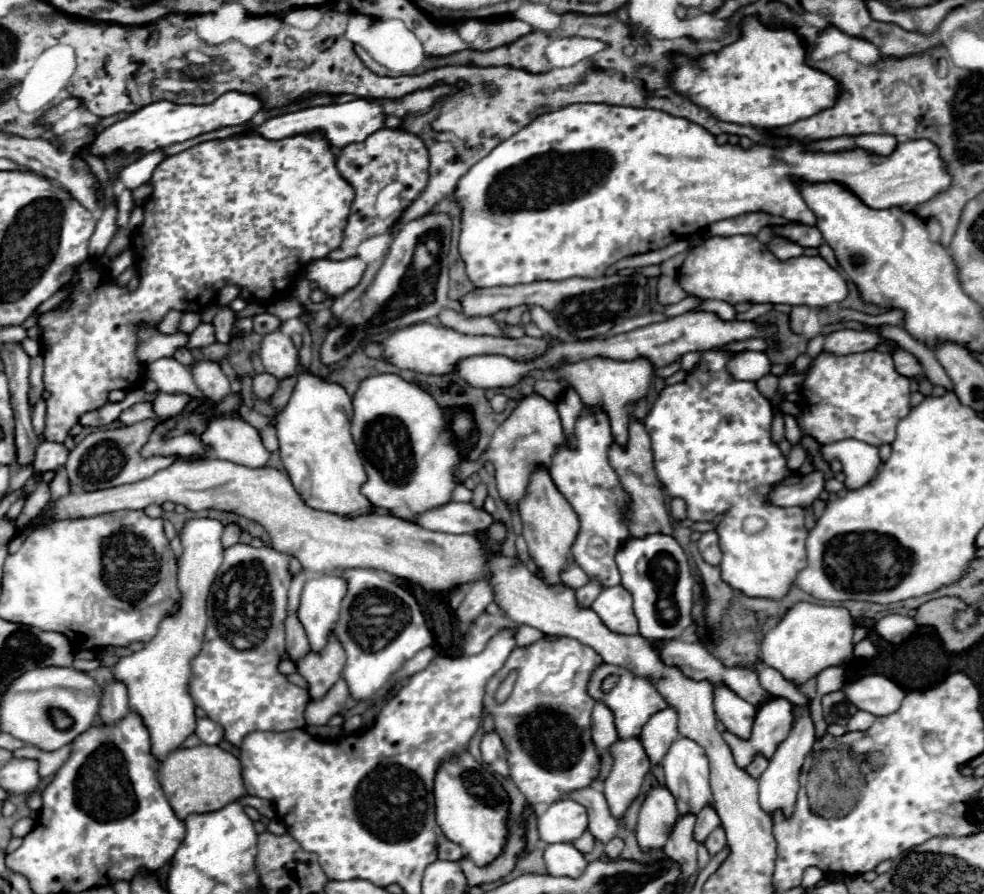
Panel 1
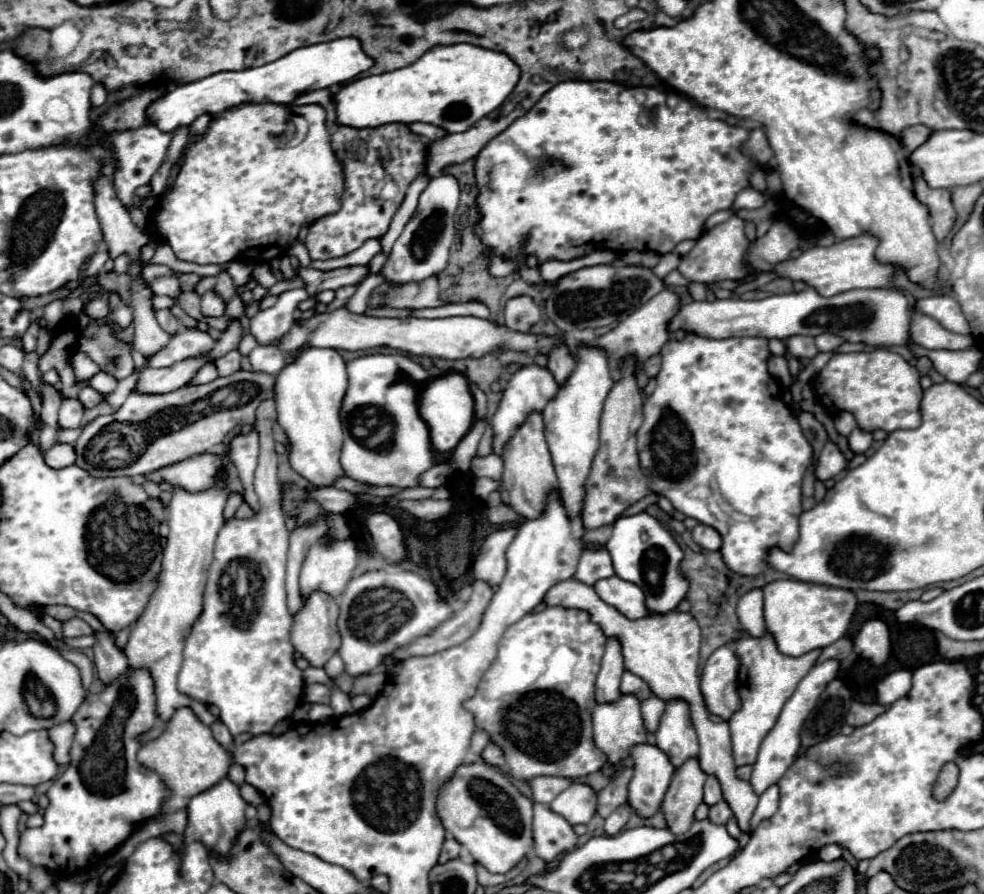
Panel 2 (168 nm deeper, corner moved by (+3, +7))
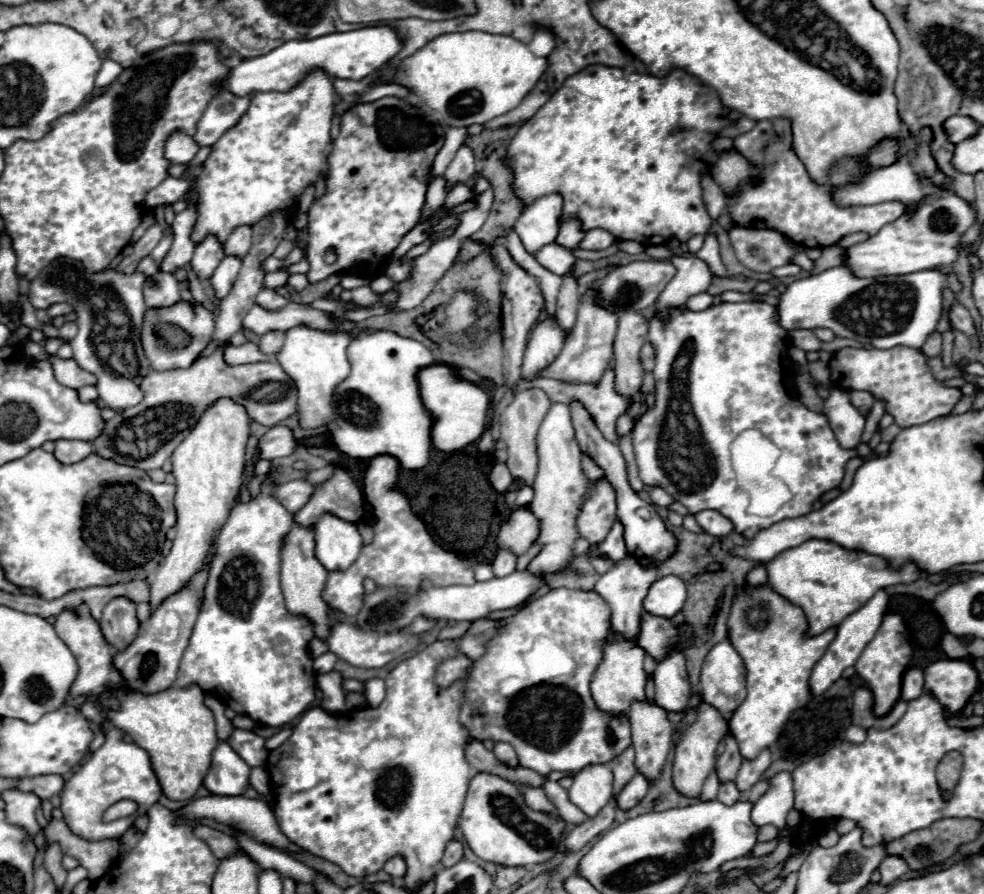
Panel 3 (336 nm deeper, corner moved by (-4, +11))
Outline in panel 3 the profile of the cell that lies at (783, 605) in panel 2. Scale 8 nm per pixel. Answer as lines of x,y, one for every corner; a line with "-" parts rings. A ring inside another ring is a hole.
806,540
804,544
784,550
782,554
778,554
776,558
772,558
770,562
766,562
766,572
768,572
768,584
784,598
788,598
792,604
798,604
804,608
804,614
808,618
810,624
810,634
820,634
826,628
838,626
846,616
850,616
852,612
856,612
860,606
864,606
876,590
886,588
886,586
894,586
894,584
910,584
916,578
920,578
920,568
914,562
906,562
900,568
890,566
890,562
886,562
882,556
874,556
868,552
860,552
860,550
848,550
842,548
830,540

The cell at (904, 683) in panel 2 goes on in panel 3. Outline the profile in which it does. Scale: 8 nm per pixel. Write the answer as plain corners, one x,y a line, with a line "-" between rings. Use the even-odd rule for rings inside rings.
910,668
906,674
904,674
904,680
902,680
902,698
908,702
908,700
914,700
922,694
922,670
918,668

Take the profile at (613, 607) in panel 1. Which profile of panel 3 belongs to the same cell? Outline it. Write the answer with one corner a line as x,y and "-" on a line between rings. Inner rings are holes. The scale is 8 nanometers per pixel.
662,576
650,586
648,596
644,598
644,610
654,616
672,618
682,610
684,600
686,600
684,582
678,576

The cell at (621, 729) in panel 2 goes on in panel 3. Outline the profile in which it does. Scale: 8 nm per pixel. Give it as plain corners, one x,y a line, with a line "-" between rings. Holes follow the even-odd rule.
614,630
608,632
602,660
590,682
592,696
600,706
600,710
612,712
612,714
616,712
628,714
632,700
644,700
646,672
642,668
642,660
644,660
644,648
640,648
636,640
628,640
626,636
620,636
620,632
614,632

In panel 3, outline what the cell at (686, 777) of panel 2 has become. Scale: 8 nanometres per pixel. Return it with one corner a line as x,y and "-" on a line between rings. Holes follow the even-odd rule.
700,704
698,712
696,712
696,720
690,726
686,726
682,738
676,744
672,780
674,780
674,786
678,792
682,792
686,796
700,796
704,780
714,770
716,748
726,734
728,734
728,722
720,716
720,712
716,708
712,708
710,704

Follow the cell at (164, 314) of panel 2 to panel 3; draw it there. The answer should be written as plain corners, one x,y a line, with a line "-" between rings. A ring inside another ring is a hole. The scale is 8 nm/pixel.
156,272
156,276
150,276
144,282
144,302
148,308
160,308
160,306
172,306
180,302
180,290
178,280
170,272

